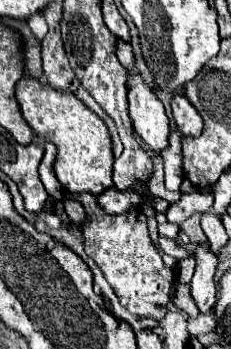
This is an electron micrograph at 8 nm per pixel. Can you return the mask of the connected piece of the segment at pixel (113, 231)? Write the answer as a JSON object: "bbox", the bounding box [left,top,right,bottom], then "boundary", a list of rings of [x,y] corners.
{"bbox":[73,194,177,320],"boundary":[[[75,194],[73,198],[85,208],[85,220],[81,224],[85,252],[101,268],[121,306],[125,306],[135,316],[161,320],[167,314],[167,304],[171,300],[177,272],[163,264],[161,254],[149,236],[147,216],[143,210],[135,206],[123,214],[111,216],[97,204],[97,196]]]}

